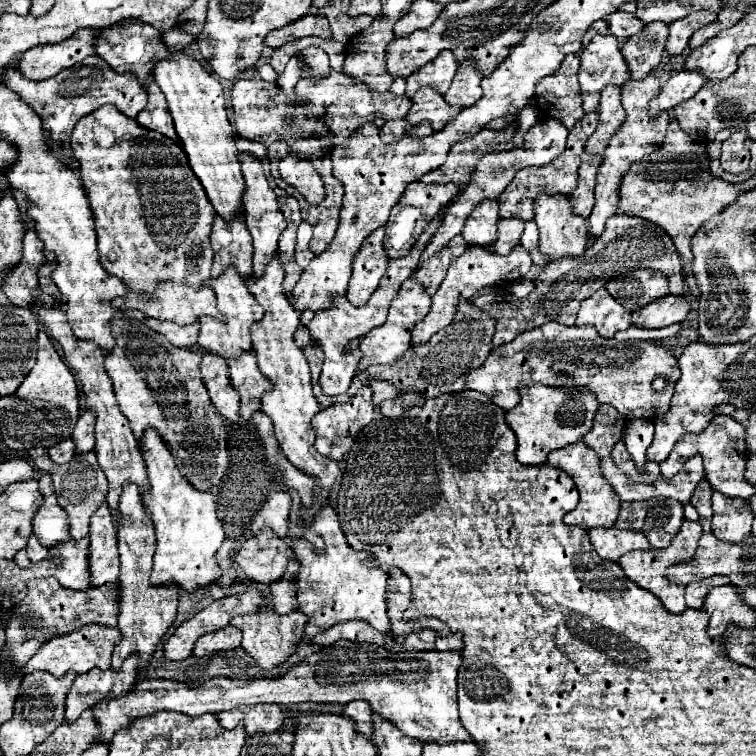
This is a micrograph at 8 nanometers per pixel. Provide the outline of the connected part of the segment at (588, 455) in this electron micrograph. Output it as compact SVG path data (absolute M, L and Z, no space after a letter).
M573 442L573 444L569 444L569 446L561 448L561 450L551 452L547 464L565 470L575 480L575 486L577 486L577 490L581 494L577 508L565 516L565 520L563 520L565 524L581 526L585 530L591 530L591 528L613 528L615 526L615 522L619 518L621 500L615 494L615 490L611 488L611 484L599 472L599 456L597 456L595 450L591 450L585 442Z

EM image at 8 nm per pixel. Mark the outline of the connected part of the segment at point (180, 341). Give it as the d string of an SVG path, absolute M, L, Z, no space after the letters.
M143 318L143 322L147 326L151 326L151 330L163 334L171 344L175 344L179 348L189 348L189 346L193 346L197 342L199 324L179 326L175 322L165 322L165 320L155 320L155 318Z

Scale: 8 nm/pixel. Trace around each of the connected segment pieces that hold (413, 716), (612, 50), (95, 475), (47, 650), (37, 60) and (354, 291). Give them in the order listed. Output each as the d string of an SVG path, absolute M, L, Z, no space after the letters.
M335 642L331 646L321 648L313 656L309 656L307 662L301 662L293 666L283 678L277 680L229 680L229 678L213 678L205 684L199 686L187 686L183 682L173 682L173 680L141 680L135 684L135 690L113 698L113 700L103 700L93 708L93 716L97 718L95 722L99 724L99 736L97 740L103 744L109 744L115 732L129 728L137 718L151 716L161 710L173 710L173 712L183 712L187 716L201 716L205 712L217 714L221 710L233 710L237 706L253 706L259 702L267 704L297 704L297 702L315 702L315 704L347 704L351 700L365 700L371 704L373 712L391 720L401 732L405 732L411 738L421 740L423 744L427 742L437 742L437 744L451 744L451 742L473 742L471 734L463 728L457 712L457 670L461 664L459 652L399 652L393 654L385 648L379 648L375 644L367 642Z
M595 36L591 44L581 52L579 84L583 96L583 110L591 114L599 106L599 92L607 84L623 86L631 80L627 62L619 50L615 36Z
M31 448L27 452L27 460L31 460L35 468L43 468L47 474L51 474L59 504L71 520L71 536L73 538L85 538L89 534L89 518L99 508L99 504L105 502L105 496L107 496L107 478L97 464L97 456L91 450L87 454L75 454L71 458L71 462L67 462L67 464L55 464L55 462L41 464L47 458L49 458L47 448Z
M89 624L87 628L75 630L71 634L55 636L37 650L37 654L23 668L23 674L29 674L33 670L47 670L55 678L61 678L69 670L75 670L77 674L89 672L91 668L109 670L111 668L111 654L113 654L115 644L119 644L119 640L121 640L119 628L103 628L99 624Z
M75 32L59 44L43 44L27 50L19 60L19 70L29 80L47 80L65 68L79 64L87 56L95 56L95 40L101 32Z
M379 228L371 236L367 236L363 248L359 248L355 256L355 262L351 264L353 276L349 280L347 298L353 304L363 304L365 300L369 300L385 274L389 258L383 250L383 234L383 228Z

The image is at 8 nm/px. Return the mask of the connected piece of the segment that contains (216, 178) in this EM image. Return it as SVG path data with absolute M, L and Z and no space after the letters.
M167 48L171 60L157 62L153 76L159 88L163 90L169 112L175 120L175 130L179 134L181 146L187 154L187 160L201 180L213 208L221 218L231 222L235 216L243 214L243 192L245 180L241 174L241 164L237 158L237 146L233 128L225 112L225 92L215 76L205 72L197 60L185 54L185 50Z

